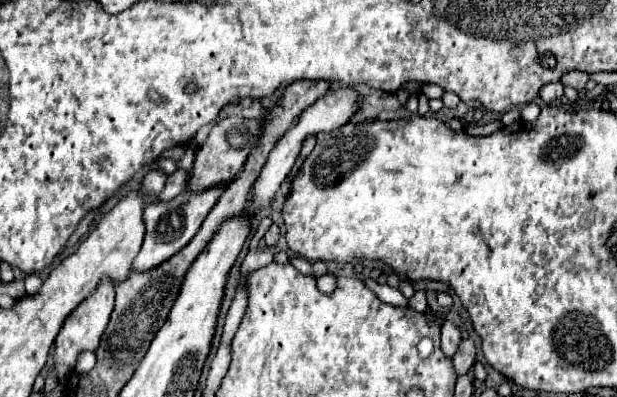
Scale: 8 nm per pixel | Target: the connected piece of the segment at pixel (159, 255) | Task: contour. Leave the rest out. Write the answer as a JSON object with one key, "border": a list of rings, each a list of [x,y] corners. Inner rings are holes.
{"border":[[[222,186],[210,188],[210,190],[206,190],[198,196],[182,192],[170,202],[160,202],[160,204],[146,206],[146,210],[144,210],[146,236],[144,236],[144,242],[142,242],[142,248],[140,248],[138,256],[132,262],[132,272],[148,272],[148,270],[160,266],[162,262],[166,262],[168,258],[172,258],[174,254],[178,254],[196,236],[196,232],[200,230],[208,212],[214,208],[222,190],[224,190]]]}

